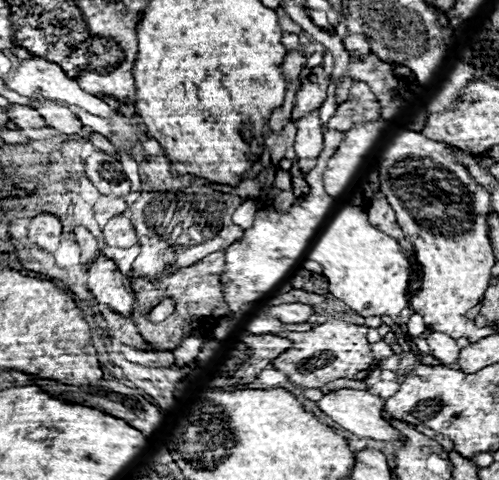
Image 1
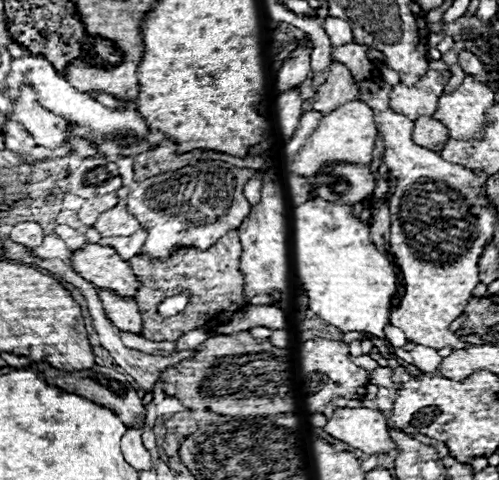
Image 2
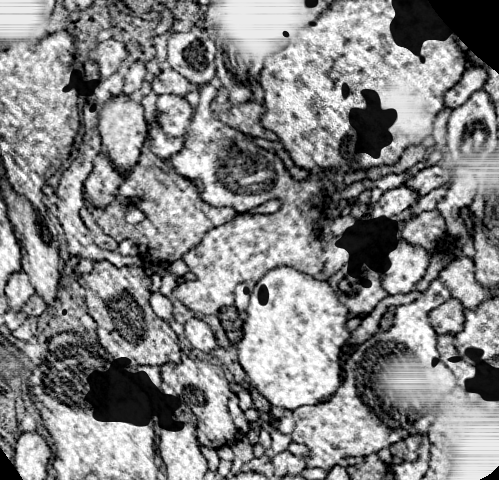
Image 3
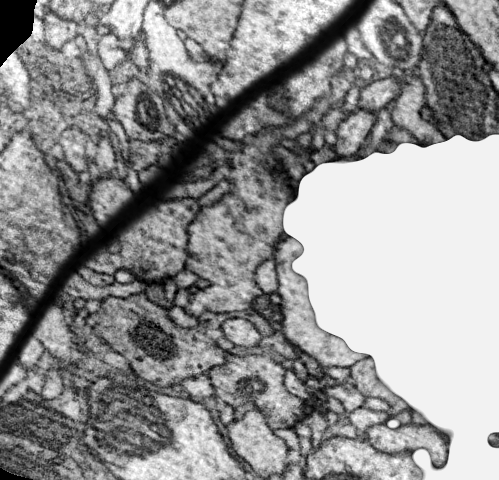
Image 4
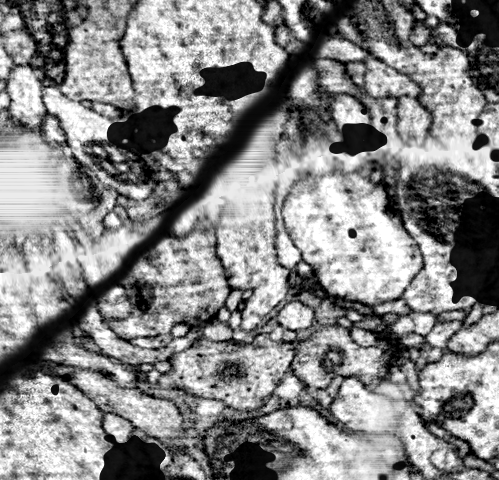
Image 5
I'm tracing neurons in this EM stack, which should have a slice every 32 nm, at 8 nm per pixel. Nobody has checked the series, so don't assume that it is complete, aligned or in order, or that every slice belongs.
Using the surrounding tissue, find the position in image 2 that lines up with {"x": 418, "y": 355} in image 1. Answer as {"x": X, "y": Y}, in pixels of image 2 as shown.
{"x": 406, "y": 367}

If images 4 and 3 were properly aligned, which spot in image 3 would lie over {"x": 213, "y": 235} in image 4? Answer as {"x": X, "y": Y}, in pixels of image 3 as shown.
{"x": 226, "y": 243}

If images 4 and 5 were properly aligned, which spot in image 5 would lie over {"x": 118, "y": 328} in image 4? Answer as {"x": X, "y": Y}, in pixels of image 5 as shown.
{"x": 195, "y": 377}

